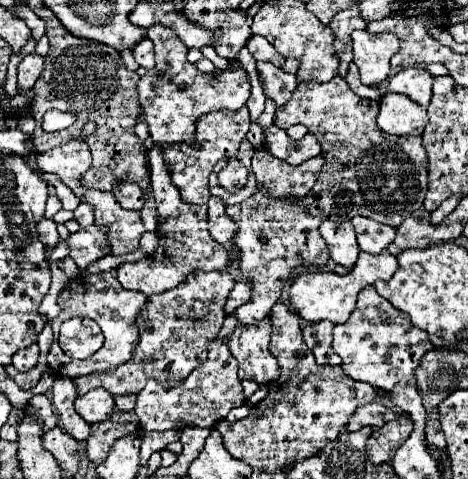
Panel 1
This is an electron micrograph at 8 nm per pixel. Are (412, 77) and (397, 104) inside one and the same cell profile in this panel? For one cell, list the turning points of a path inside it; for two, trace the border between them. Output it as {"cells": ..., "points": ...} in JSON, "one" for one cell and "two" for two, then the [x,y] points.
{"cells":"two","points":[[385,91],[399,93],[405,95],[406,97],[410,97],[412,101],[415,101],[417,104],[420,104],[421,106],[427,108]]}

